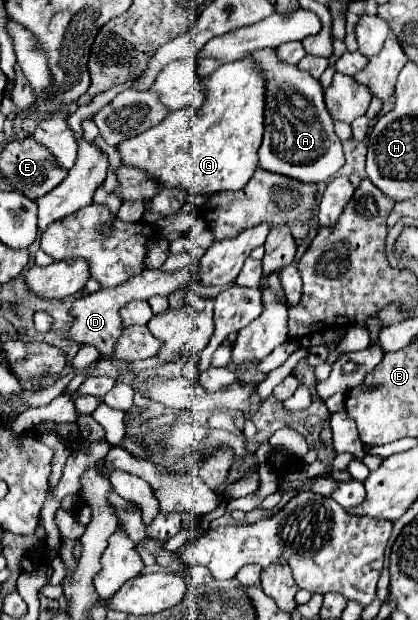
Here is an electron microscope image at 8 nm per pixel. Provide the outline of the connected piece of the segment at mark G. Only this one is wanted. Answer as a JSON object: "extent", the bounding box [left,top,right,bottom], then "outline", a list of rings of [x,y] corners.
{"extent":[119,61,265,195],"outline":[[[253,61],[225,63],[205,79],[207,99],[201,109],[187,113],[187,119],[165,117],[159,125],[147,129],[139,137],[119,143],[121,161],[129,167],[143,169],[163,189],[183,189],[189,195],[215,195],[221,191],[237,191],[247,185],[257,165],[257,151],[263,137],[263,107],[265,107],[265,77],[255,69]]]}

